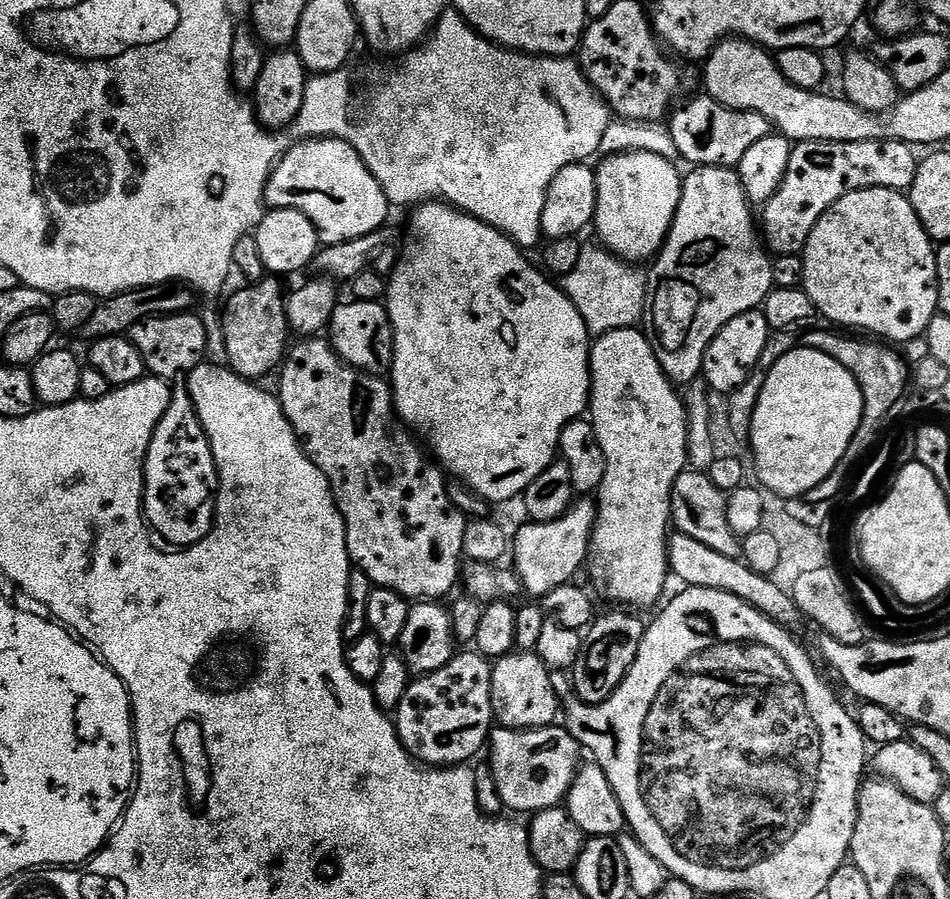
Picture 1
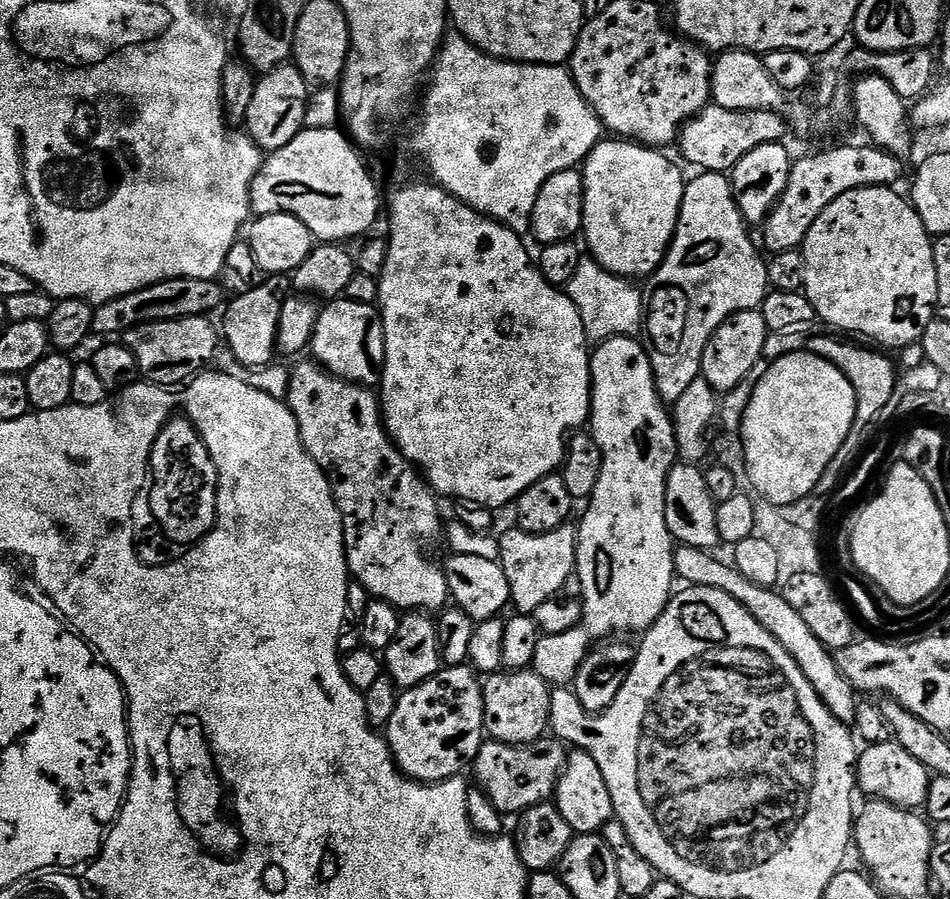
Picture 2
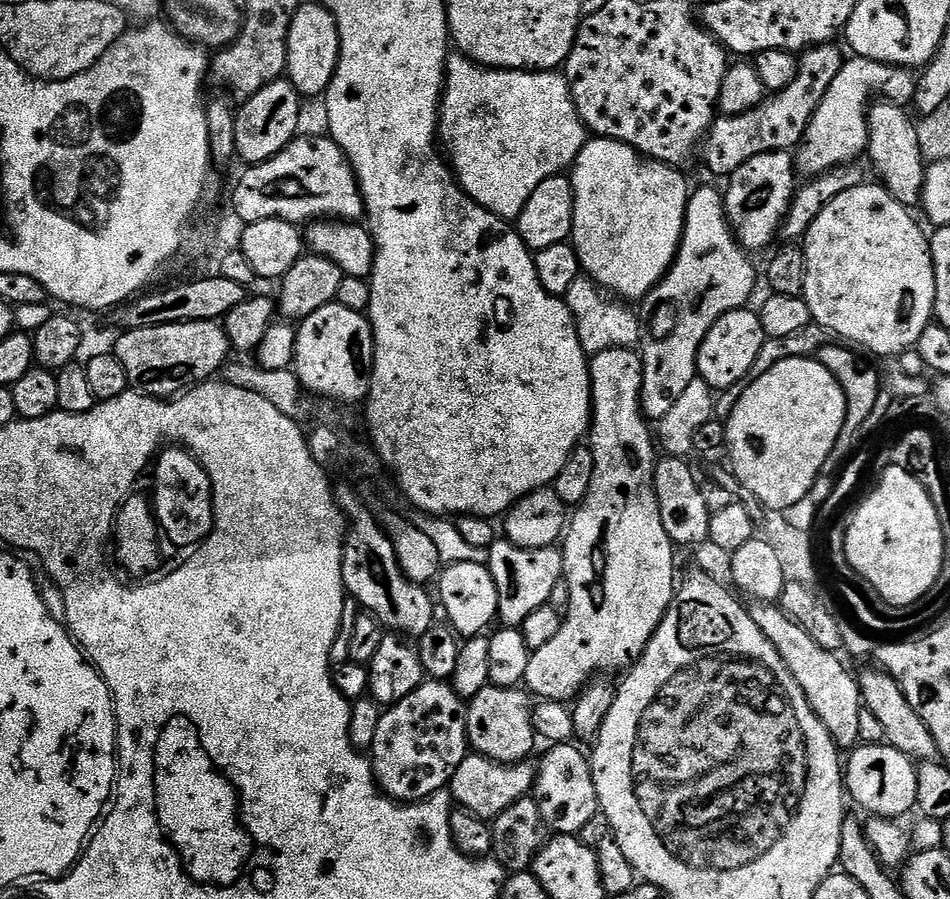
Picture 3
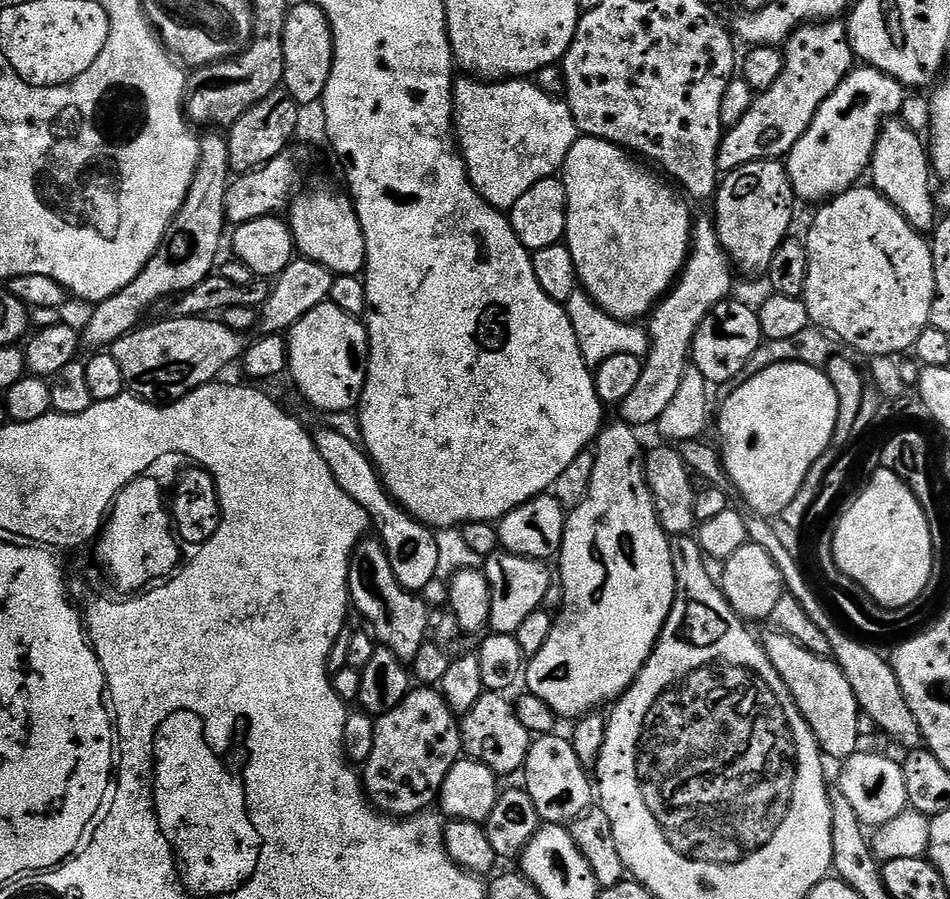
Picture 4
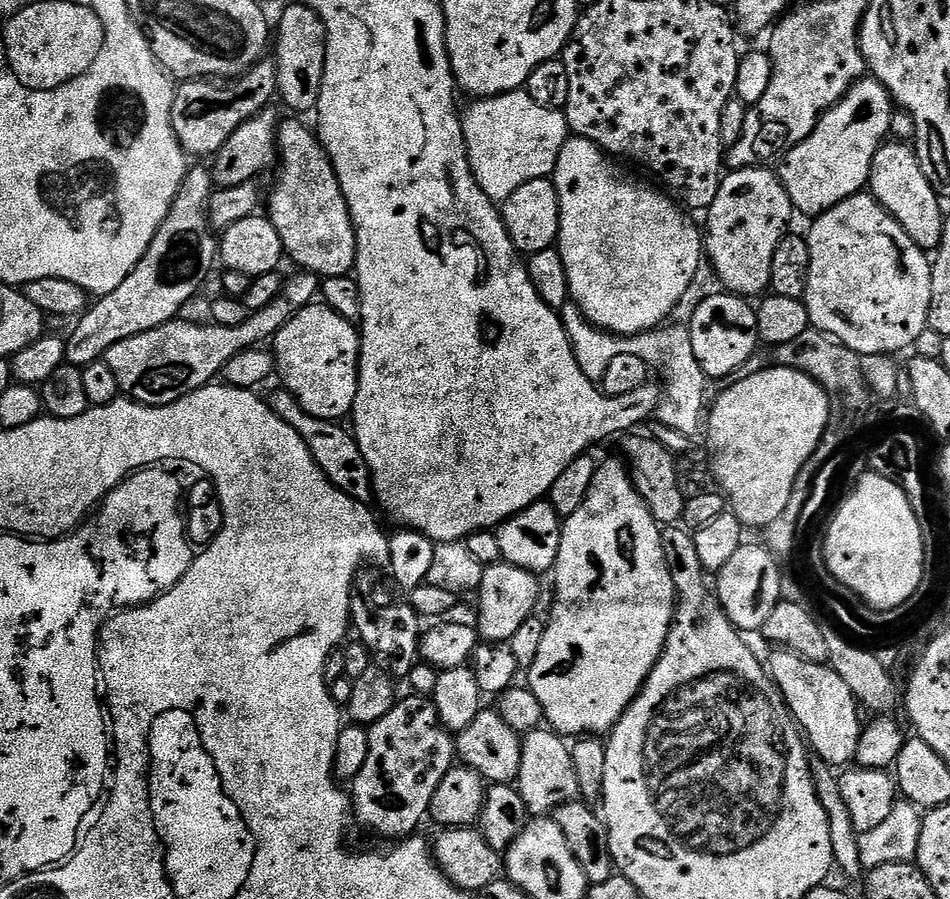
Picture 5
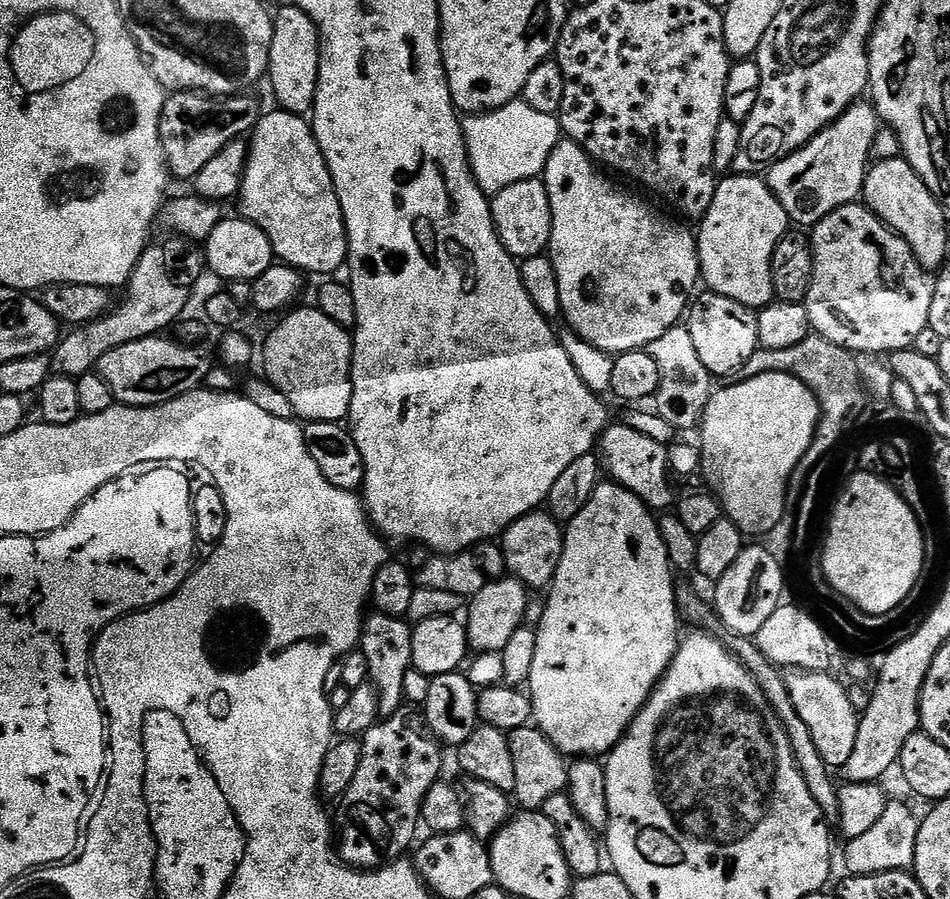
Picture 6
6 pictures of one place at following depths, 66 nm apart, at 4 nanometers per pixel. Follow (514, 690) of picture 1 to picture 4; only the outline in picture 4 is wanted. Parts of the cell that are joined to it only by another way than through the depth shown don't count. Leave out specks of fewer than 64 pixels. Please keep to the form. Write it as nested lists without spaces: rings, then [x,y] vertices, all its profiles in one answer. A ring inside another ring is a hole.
[[[485,691],[484,695],[478,698],[478,702],[474,702],[474,706],[468,712],[463,713],[460,732],[464,735],[464,752],[467,759],[477,760],[486,766],[490,766],[490,770],[496,773],[497,777],[512,776],[521,771],[528,757],[528,751],[532,745],[534,736],[526,730],[526,726],[522,726],[522,722],[516,713],[516,704],[508,701],[507,695],[498,692]]]

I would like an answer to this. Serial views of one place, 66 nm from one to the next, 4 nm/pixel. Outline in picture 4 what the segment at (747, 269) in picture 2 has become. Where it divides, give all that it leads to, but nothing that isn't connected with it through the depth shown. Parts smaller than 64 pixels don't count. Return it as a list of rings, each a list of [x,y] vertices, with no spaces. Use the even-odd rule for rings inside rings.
[[[697,219],[692,230],[688,261],[684,263],[680,279],[673,284],[671,292],[652,309],[647,321],[649,324],[646,324],[646,331],[650,341],[648,355],[643,361],[636,388],[630,390],[630,394],[622,401],[623,419],[627,423],[633,426],[655,425],[662,410],[674,402],[674,394],[678,394],[678,386],[682,386],[682,378],[690,367],[694,334],[698,326],[702,326],[702,318],[706,318],[706,314],[710,314],[718,302],[733,295],[732,276],[734,265],[720,245],[715,223],[711,219]]]

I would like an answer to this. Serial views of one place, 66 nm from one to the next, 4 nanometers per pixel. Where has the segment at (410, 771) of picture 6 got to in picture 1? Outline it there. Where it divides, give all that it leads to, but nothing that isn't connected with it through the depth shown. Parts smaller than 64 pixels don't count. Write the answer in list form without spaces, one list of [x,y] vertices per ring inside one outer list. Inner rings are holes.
[[[464,650],[453,656],[450,662],[446,662],[442,670],[434,670],[430,674],[413,679],[408,685],[406,694],[402,694],[402,702],[396,707],[394,723],[404,749],[409,752],[413,760],[429,768],[454,768],[475,761],[477,759],[475,756],[483,748],[485,751],[494,727],[492,664],[489,657],[481,656],[475,650]]]

